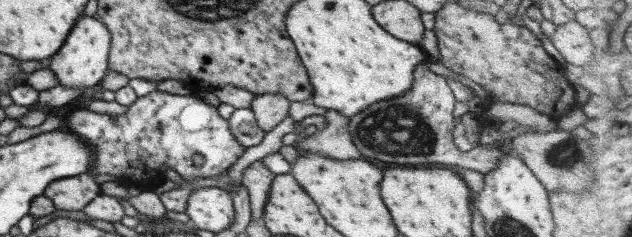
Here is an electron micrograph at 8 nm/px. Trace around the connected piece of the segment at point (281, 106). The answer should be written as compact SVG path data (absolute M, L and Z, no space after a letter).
M282 94L254 95L248 106L253 113L257 126L263 131L271 131L290 114L291 102Z

